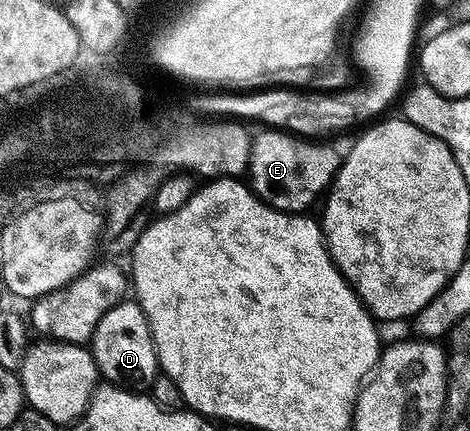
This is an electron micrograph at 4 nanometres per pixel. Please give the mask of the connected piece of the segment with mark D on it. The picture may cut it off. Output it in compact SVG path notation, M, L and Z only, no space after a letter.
M123 299L115 307L111 307L111 311L103 315L103 319L99 319L99 327L95 327L93 332L91 352L98 374L106 382L123 389L148 390L159 375L151 327L147 323L147 315L136 300Z

